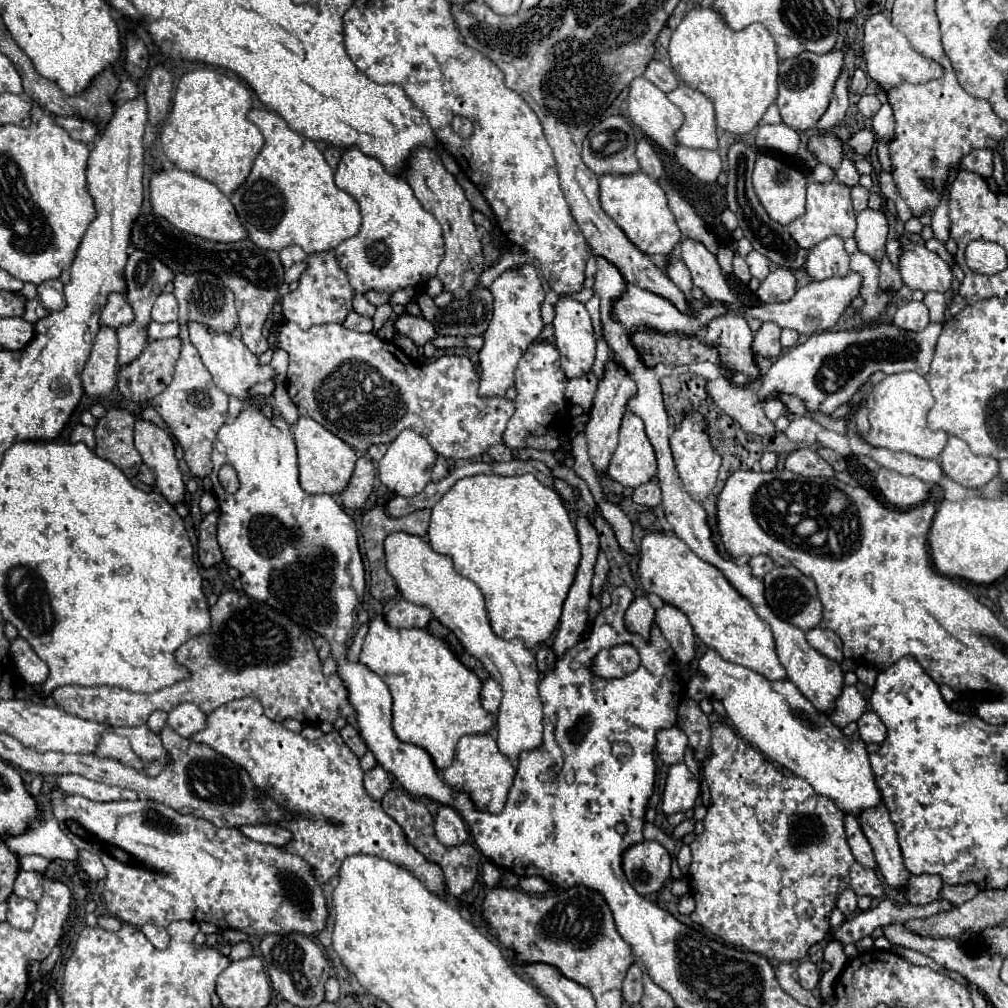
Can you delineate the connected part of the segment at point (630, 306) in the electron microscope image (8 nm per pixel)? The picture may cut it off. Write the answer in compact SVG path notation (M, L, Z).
M629 286L615 302L613 302L613 310L611 310L611 318L615 322L619 322L621 326L625 326L627 330L635 328L635 330L643 330L645 326L649 326L651 330L655 332L683 332L683 334L699 334L705 324L713 318L713 316L719 316L723 314L723 306L721 304L715 304L713 308L711 306L703 306L701 300L689 300L691 304L691 310L687 314L681 314L669 300L661 298L661 296L655 296L653 292L647 292L647 290L641 290L637 286Z

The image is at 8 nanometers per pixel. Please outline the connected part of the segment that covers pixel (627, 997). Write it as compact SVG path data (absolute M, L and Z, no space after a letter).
M633 964L629 970L627 970L627 976L623 980L623 1000L633 1006L641 1000L643 996L643 984L641 984L641 968L637 964Z

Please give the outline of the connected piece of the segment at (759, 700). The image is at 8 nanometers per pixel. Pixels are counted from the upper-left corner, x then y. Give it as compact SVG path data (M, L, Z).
M711 648L699 658L697 670L699 674L693 675L687 687L688 698L700 702L713 696L719 700L735 730L749 744L791 770L795 776L805 778L817 794L831 798L839 810L857 816L861 810L873 808L881 802L865 742L845 738L841 730L833 726L829 716L819 714L789 680L769 682L765 676L749 668L725 662Z

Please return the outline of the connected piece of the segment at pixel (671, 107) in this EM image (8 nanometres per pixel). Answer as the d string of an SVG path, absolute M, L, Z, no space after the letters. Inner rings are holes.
M643 76L631 82L629 116L633 124L637 124L651 140L655 140L669 154L675 154L677 130L681 128L685 116L673 102L667 100L667 94Z

